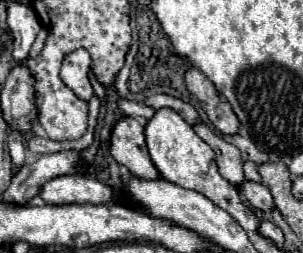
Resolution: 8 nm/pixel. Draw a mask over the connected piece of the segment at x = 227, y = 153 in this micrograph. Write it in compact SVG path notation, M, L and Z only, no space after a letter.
M196 124L194 132L216 152L216 162L218 162L218 170L220 170L222 178L228 180L234 188L240 188L244 182L240 150L234 144L226 142L216 132L212 132L206 124Z

